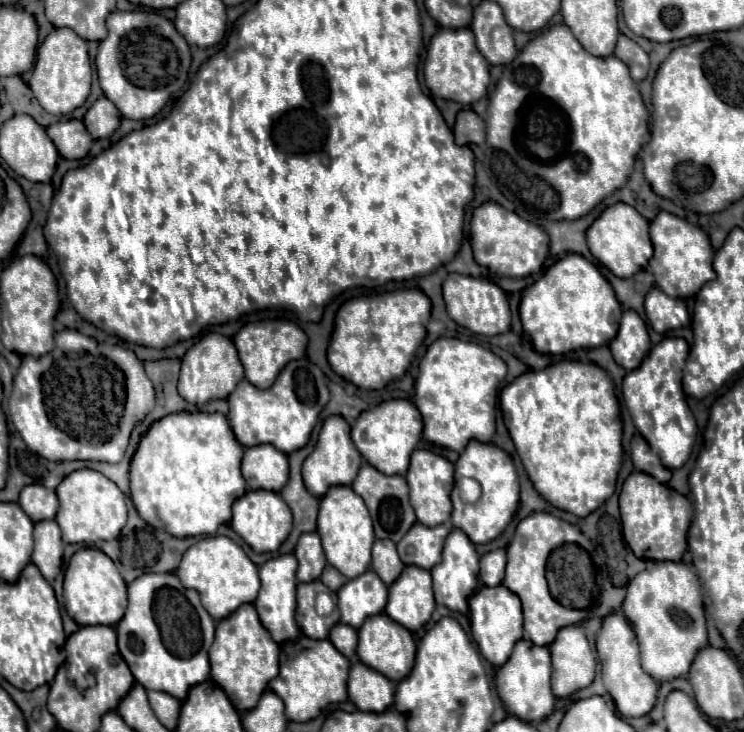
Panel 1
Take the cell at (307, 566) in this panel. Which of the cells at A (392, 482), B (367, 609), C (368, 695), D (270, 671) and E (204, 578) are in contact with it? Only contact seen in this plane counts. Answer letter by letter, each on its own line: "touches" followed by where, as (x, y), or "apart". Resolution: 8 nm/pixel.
A: apart
B: apart
C: apart
D: apart
E: apart

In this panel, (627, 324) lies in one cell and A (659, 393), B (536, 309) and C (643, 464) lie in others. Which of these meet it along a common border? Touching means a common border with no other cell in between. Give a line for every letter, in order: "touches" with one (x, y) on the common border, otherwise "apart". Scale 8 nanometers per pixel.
A: touches (642, 359)
B: touches (617, 327)
C: apart

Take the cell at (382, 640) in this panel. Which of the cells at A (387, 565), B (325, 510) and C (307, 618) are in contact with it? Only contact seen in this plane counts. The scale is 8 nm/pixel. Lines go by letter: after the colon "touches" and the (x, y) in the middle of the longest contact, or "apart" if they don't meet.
A: apart
B: apart
C: apart

